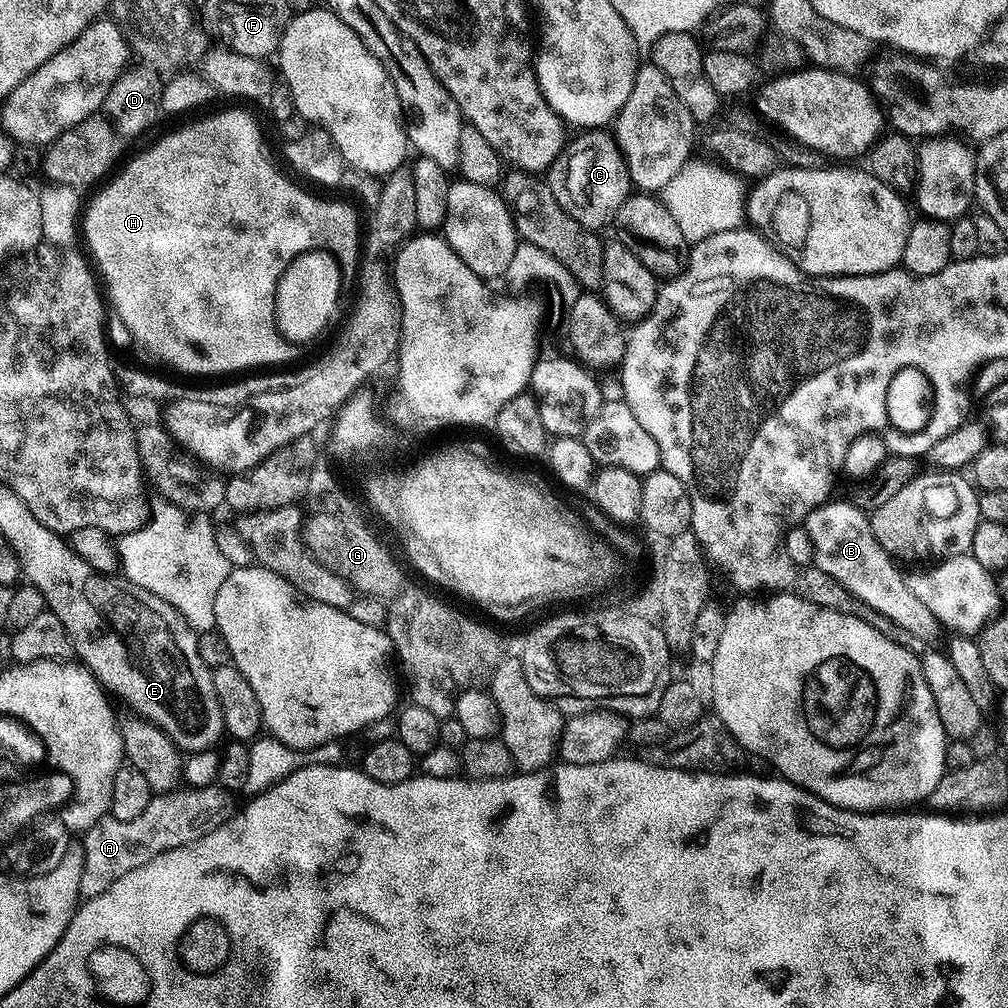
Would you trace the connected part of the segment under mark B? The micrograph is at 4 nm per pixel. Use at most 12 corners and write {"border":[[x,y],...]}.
{"border":[[855,503],[803,517],[811,563],[854,599],[931,641],[912,593]]}

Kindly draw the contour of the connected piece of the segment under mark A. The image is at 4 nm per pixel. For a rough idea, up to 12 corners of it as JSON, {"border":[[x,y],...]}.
{"border":[[219,786],[153,795],[138,818],[83,833],[80,894],[166,850],[198,842],[234,811]]}

